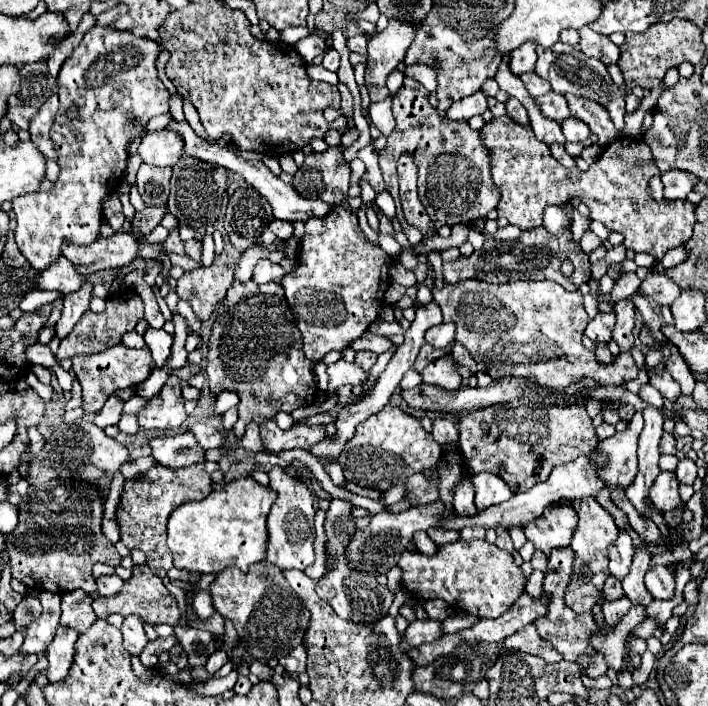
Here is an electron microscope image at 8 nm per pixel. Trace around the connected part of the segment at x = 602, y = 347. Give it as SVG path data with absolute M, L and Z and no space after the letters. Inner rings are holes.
M596 344L596 360L598 360L602 366L608 366L608 364L612 364L616 358L614 358L614 354L610 352L608 344Z

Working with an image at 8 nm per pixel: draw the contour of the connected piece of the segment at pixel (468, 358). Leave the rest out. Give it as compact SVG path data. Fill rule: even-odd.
M454 342L454 348L452 348L450 352L452 352L452 356L454 356L462 366L468 366L468 368L472 370L472 374L477 373L478 370L476 362L462 344Z

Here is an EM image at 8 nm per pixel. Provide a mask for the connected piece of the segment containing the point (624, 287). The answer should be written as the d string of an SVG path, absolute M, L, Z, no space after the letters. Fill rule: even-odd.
M624 272L624 274L616 280L612 294L610 294L610 296L600 296L600 300L610 302L610 304L616 302L616 300L624 300L624 298L628 298L630 294L634 294L634 292L638 290L638 286L640 286L640 278L638 278L634 272Z

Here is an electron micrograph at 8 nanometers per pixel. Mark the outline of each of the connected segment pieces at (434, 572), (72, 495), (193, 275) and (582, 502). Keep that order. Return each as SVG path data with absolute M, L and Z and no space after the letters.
M458 540L444 544L434 556L404 550L398 566L404 570L402 588L414 598L440 598L452 608L478 614L480 618L496 618L504 614L524 592L528 582L522 568L514 564L512 554L486 540Z
M52 478L44 484L34 484L28 490L28 496L20 500L20 522L14 532L6 536L6 546L10 554L10 566L12 566L12 578L18 578L28 588L42 592L50 590L56 594L70 592L70 590L84 590L94 592L94 578L92 578L92 566L96 562L104 562L110 566L120 564L120 554L112 546L112 542L102 534L102 518L104 518L104 496L96 486L90 482L78 480L78 478Z
M224 250L208 268L184 272L178 280L178 296L188 300L198 320L208 320L218 302L224 300L234 280L234 260Z
M592 496L574 500L574 510L578 514L578 528L574 532L570 546L576 554L576 564L574 564L576 576L572 578L572 582L566 588L566 606L578 614L584 614L584 612L592 610L592 606L598 600L598 592L604 586L604 580L610 576L606 548L616 540L618 526L614 524L614 518Z

